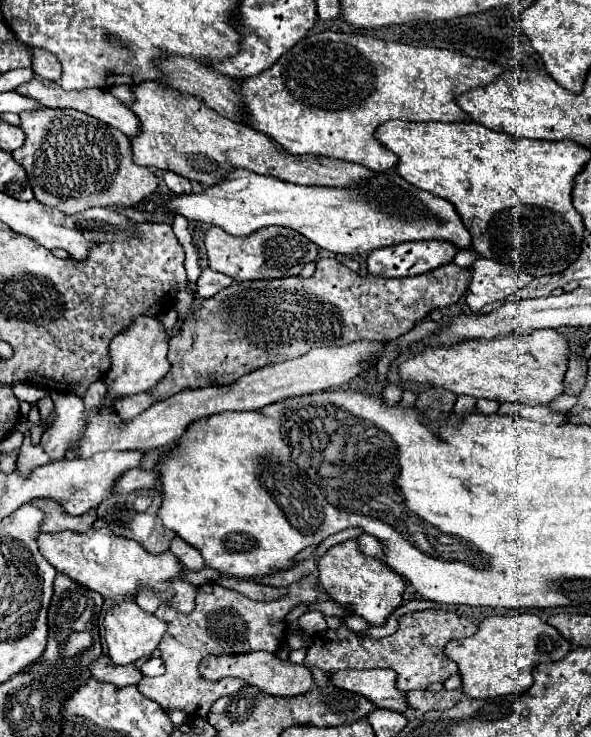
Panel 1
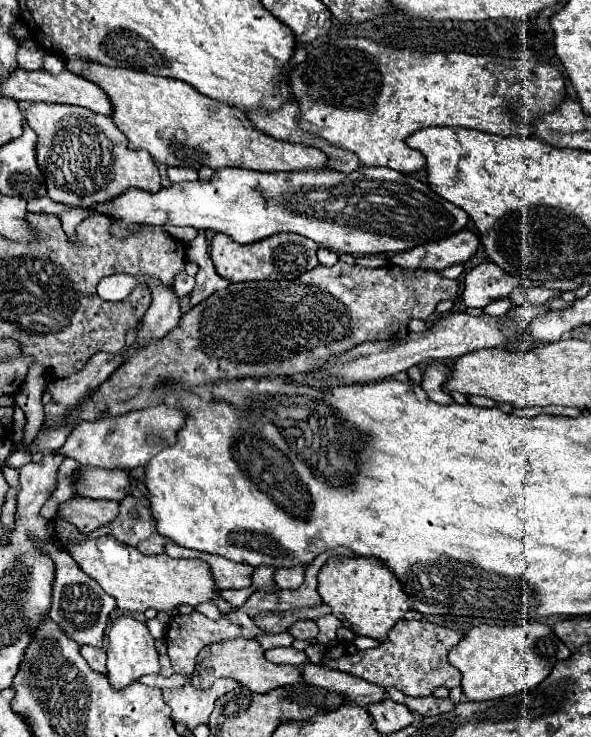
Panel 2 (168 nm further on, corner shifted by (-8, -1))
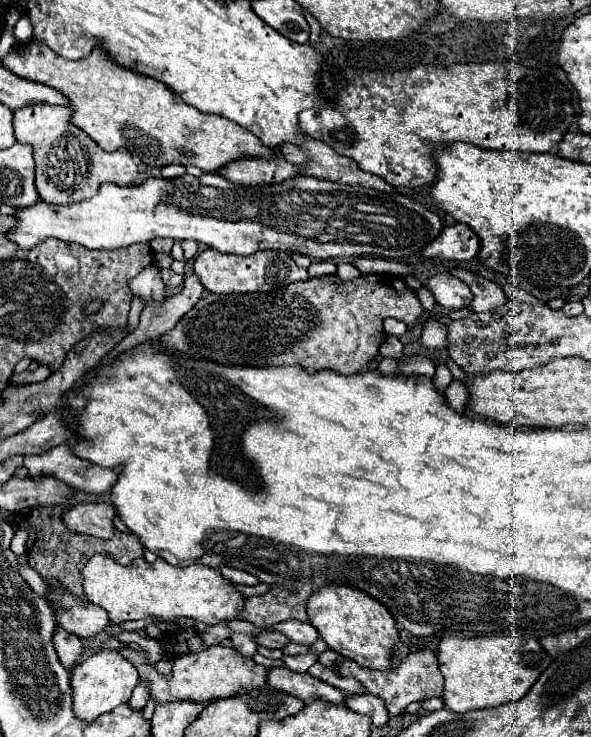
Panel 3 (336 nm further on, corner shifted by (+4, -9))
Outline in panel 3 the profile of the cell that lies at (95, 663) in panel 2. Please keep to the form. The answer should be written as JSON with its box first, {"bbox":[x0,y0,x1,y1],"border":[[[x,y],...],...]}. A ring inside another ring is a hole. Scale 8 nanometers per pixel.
{"bbox":[52,627,82,669],"border":[[[56,627],[52,641],[54,641],[54,649],[60,657],[60,663],[66,669],[72,669],[76,665],[76,661],[80,659],[80,655],[82,655],[82,643],[78,641],[78,637]]]}

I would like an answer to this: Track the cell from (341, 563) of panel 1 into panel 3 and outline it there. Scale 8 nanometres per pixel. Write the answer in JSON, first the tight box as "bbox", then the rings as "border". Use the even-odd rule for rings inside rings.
{"bbox":[308,585,398,669],"border":[[[326,585],[308,599],[308,621],[320,633],[328,647],[362,667],[388,669],[392,665],[392,651],[398,641],[396,621],[390,611],[376,599],[344,585]]]}

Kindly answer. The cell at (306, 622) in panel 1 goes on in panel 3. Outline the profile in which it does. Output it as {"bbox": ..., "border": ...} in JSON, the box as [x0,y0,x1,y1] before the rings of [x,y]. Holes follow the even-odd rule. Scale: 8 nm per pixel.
{"bbox":[254,631,290,649],"border":[[[262,631],[260,635],[254,637],[254,641],[258,645],[268,647],[268,649],[282,649],[290,639],[286,635],[282,635],[282,633],[276,633],[276,631]]]}

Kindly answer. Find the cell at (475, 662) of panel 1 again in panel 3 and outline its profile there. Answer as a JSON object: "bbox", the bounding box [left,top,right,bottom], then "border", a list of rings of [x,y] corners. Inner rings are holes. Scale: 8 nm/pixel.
{"bbox":[438,637,552,713],"border":[[[444,637],[438,645],[438,665],[444,675],[442,701],[446,709],[466,713],[518,701],[552,663],[550,655],[534,641],[532,649],[514,637]]]}

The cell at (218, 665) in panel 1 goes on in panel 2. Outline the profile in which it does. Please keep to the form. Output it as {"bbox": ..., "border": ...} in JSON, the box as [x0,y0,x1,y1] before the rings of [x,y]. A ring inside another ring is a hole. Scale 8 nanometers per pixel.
{"bbox":[192,639,302,693],"border":[[[232,639],[232,641],[212,643],[198,653],[196,673],[194,673],[192,683],[200,689],[210,689],[214,685],[214,681],[220,677],[232,677],[232,679],[240,681],[244,687],[252,689],[254,693],[268,693],[272,689],[278,689],[284,685],[296,685],[302,681],[302,673],[298,671],[298,667],[270,663],[264,657],[262,645],[258,641],[250,641],[250,639]]]}

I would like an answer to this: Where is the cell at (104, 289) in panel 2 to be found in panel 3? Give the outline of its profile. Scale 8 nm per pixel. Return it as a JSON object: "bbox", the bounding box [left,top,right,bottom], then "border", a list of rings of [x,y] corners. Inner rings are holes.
{"bbox":[130,263,166,299],"border":[[[152,263],[148,269],[142,269],[136,279],[130,281],[130,289],[134,295],[140,295],[142,299],[164,299],[166,287],[160,277],[160,269]]]}

